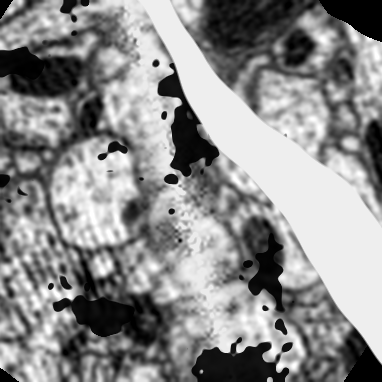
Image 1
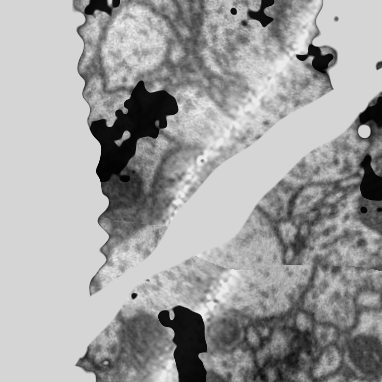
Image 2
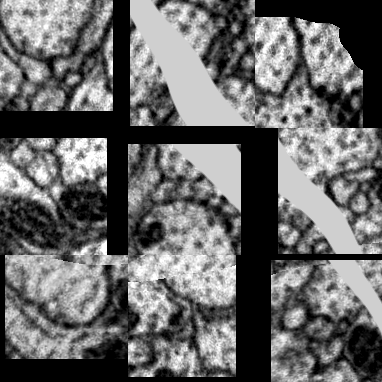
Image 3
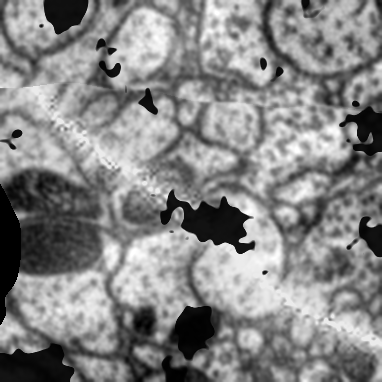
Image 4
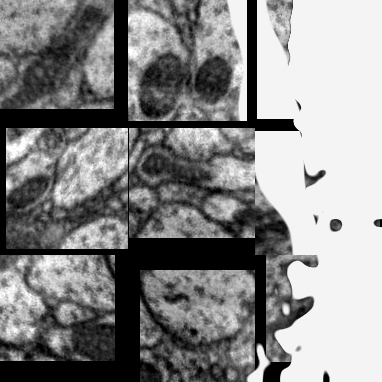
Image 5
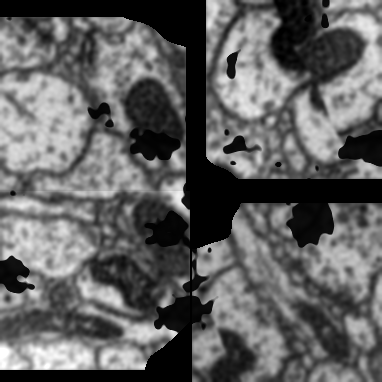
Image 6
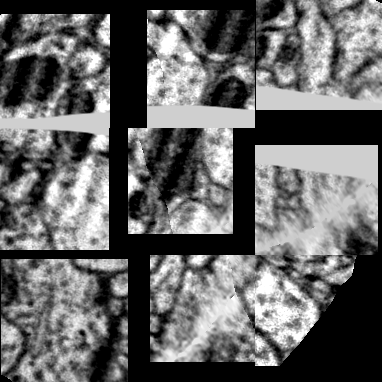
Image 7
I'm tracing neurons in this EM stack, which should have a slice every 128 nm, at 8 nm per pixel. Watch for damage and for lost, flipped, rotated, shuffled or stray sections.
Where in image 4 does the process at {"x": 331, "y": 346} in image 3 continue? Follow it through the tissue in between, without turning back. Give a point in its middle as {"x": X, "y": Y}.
{"x": 311, "y": 376}

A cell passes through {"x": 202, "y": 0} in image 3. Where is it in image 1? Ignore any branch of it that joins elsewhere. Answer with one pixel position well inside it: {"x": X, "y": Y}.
{"x": 314, "y": 293}

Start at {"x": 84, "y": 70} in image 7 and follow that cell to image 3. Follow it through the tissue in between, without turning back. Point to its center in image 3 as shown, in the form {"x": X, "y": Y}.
{"x": 131, "y": 352}

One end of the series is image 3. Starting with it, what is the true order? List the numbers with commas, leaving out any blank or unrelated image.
3, 2, 4, 7, 1, 5, 6

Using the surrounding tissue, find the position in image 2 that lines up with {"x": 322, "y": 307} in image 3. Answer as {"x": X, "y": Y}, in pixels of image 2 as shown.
{"x": 328, "y": 299}

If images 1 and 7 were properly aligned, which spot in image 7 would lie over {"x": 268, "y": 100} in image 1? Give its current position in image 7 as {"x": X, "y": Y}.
{"x": 250, "y": 102}

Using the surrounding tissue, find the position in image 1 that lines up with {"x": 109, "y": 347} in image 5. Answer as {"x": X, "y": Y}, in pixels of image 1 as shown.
{"x": 60, "y": 70}

